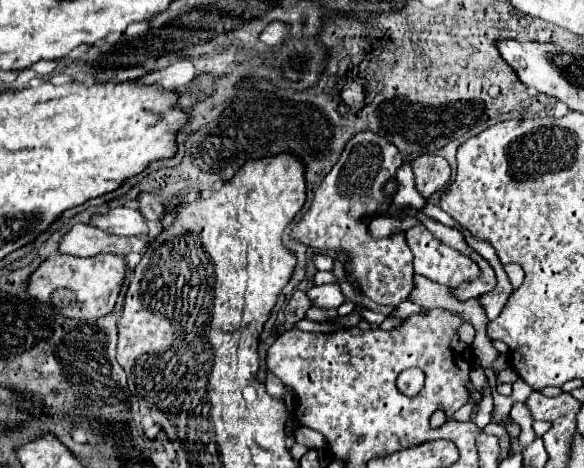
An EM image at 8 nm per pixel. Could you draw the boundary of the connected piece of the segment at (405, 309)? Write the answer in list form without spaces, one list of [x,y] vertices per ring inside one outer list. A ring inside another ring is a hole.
[[[404,301],[404,303],[400,303],[400,305],[398,305],[398,311],[394,313],[394,317],[410,317],[410,315],[420,313],[420,311],[422,311],[422,307],[420,307],[420,305],[410,303],[410,301]]]

